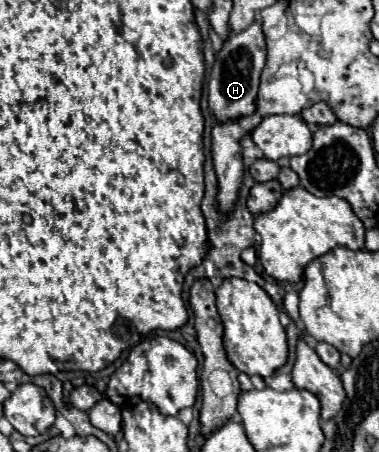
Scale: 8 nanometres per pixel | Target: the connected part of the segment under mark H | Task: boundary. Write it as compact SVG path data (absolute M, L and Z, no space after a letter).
M256 19L242 33L230 35L222 49L216 53L216 61L208 85L210 111L218 121L230 121L238 117L252 115L256 109L256 93L260 83L260 73L266 63L266 39L262 33L262 21Z

